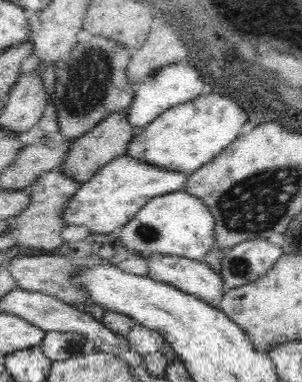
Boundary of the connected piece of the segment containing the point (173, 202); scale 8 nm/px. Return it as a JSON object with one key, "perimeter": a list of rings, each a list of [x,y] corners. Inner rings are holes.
{"perimeter":[[[187,192],[153,197],[123,228],[121,243],[138,257],[163,254],[205,263],[205,255],[216,246],[215,220],[207,205]]]}

